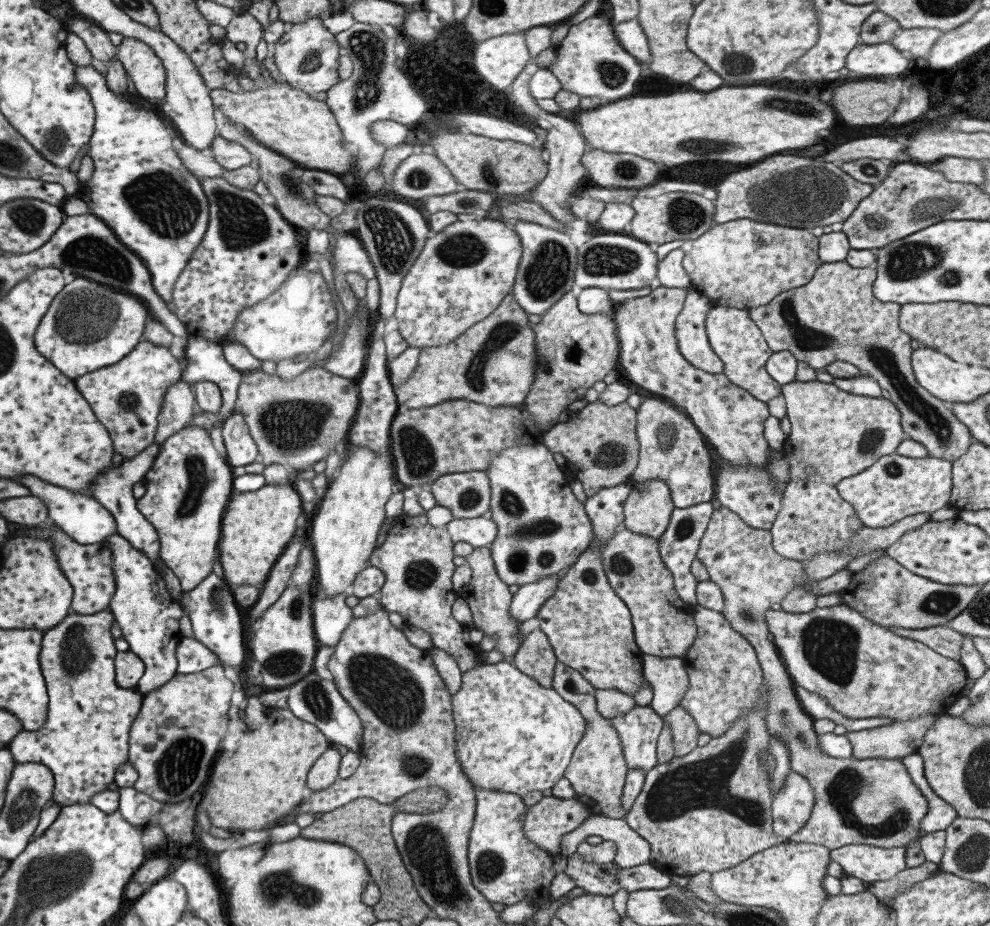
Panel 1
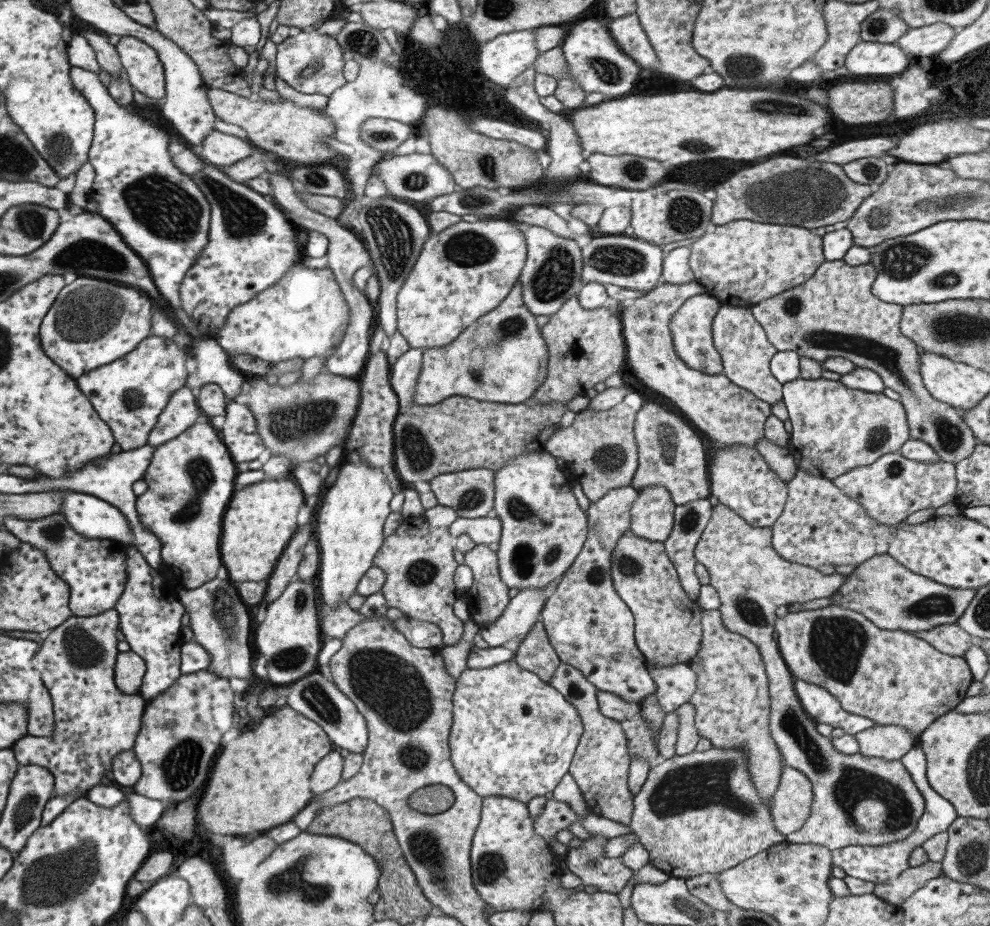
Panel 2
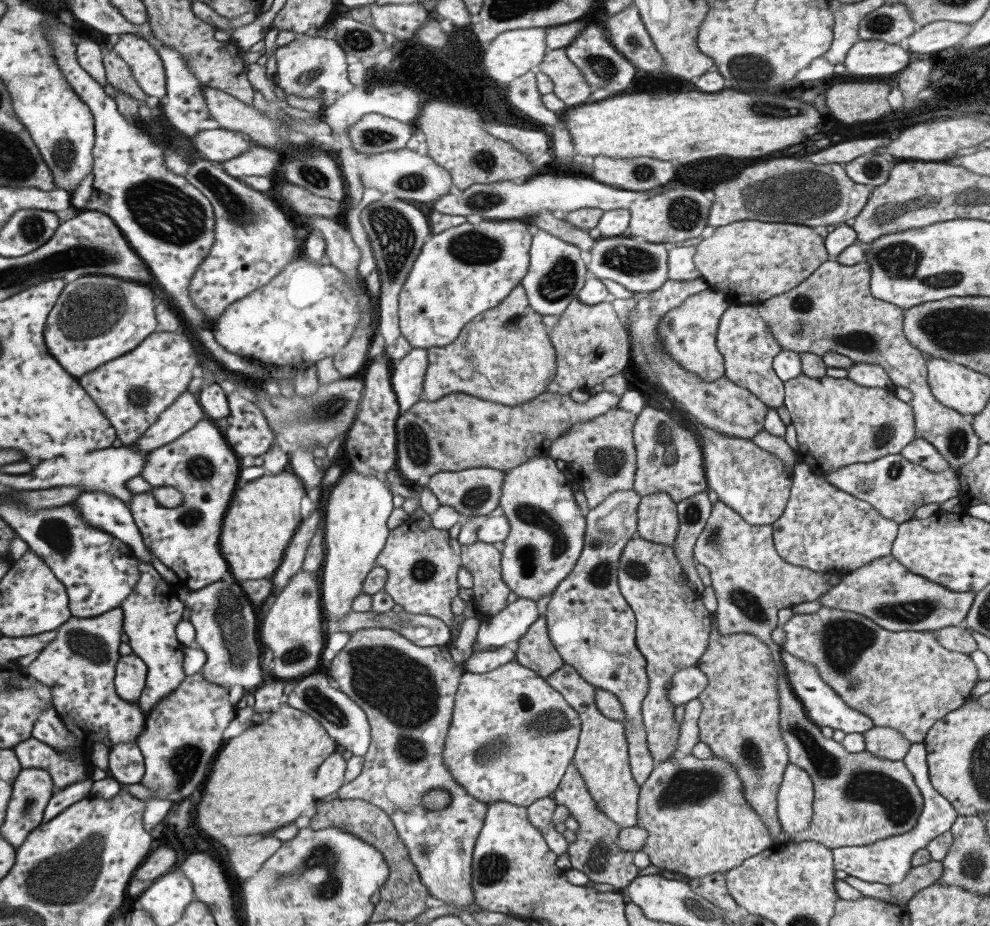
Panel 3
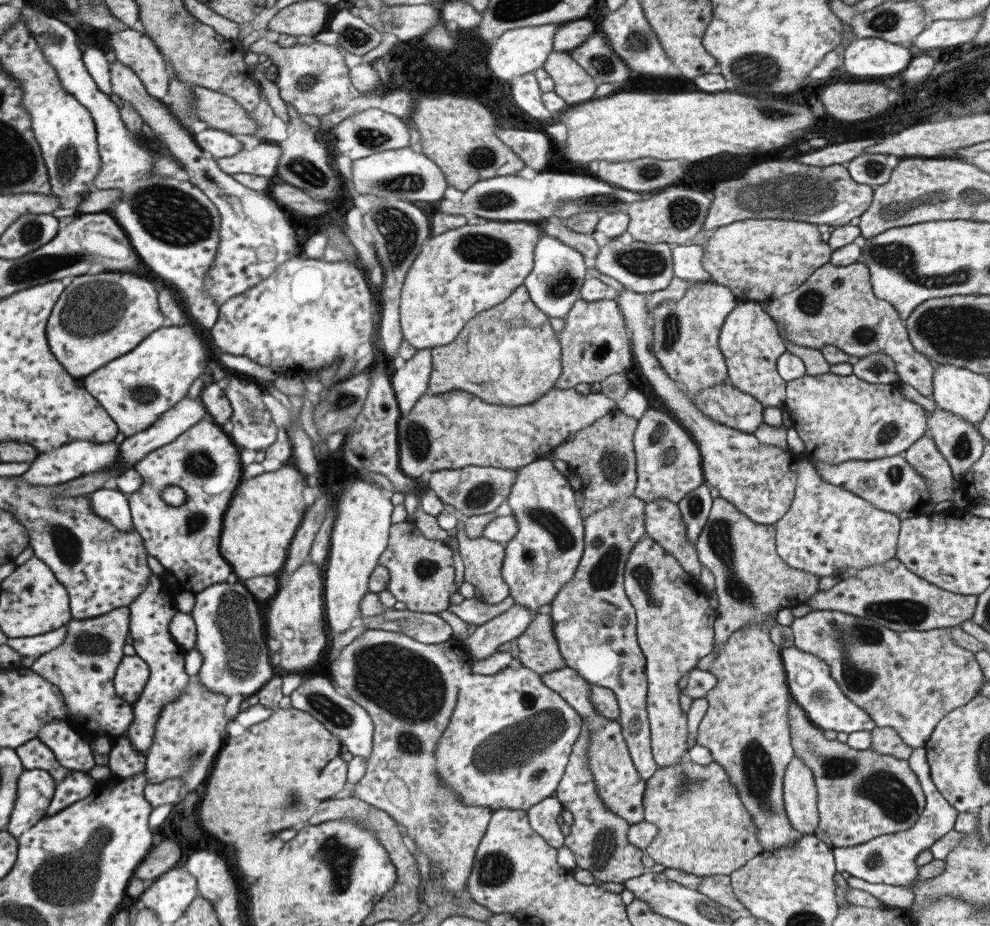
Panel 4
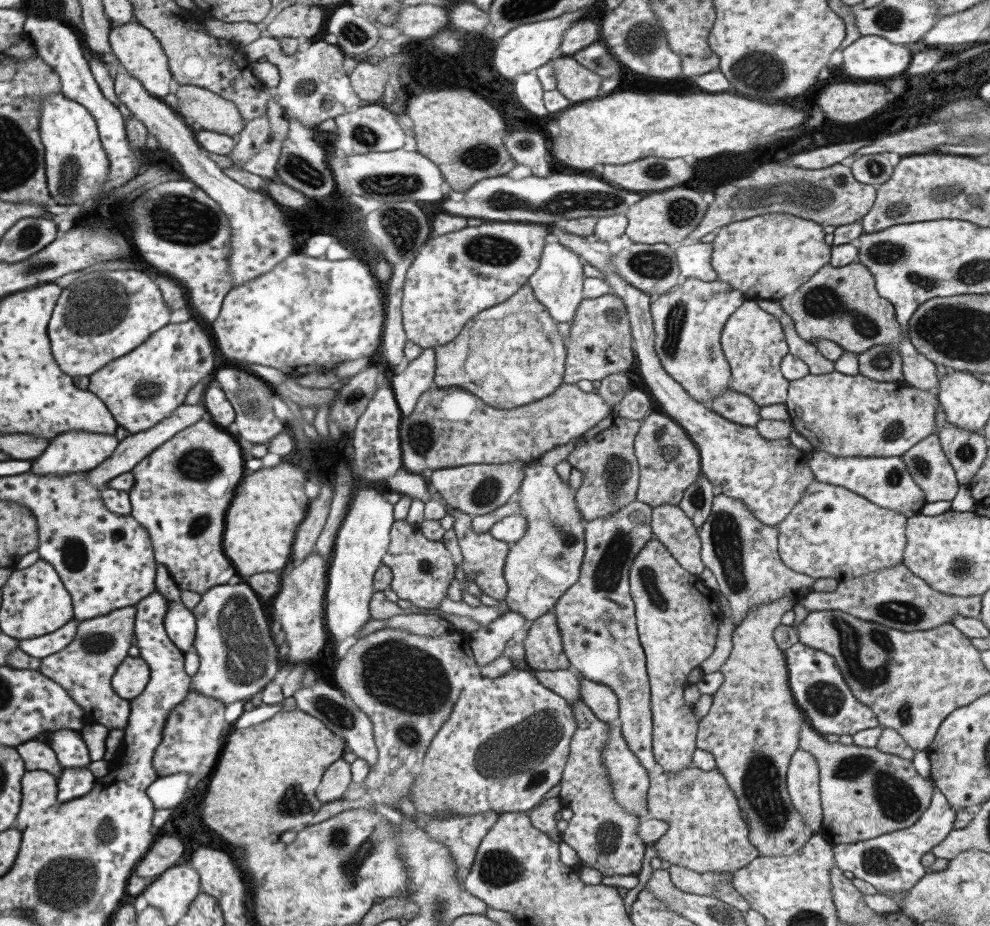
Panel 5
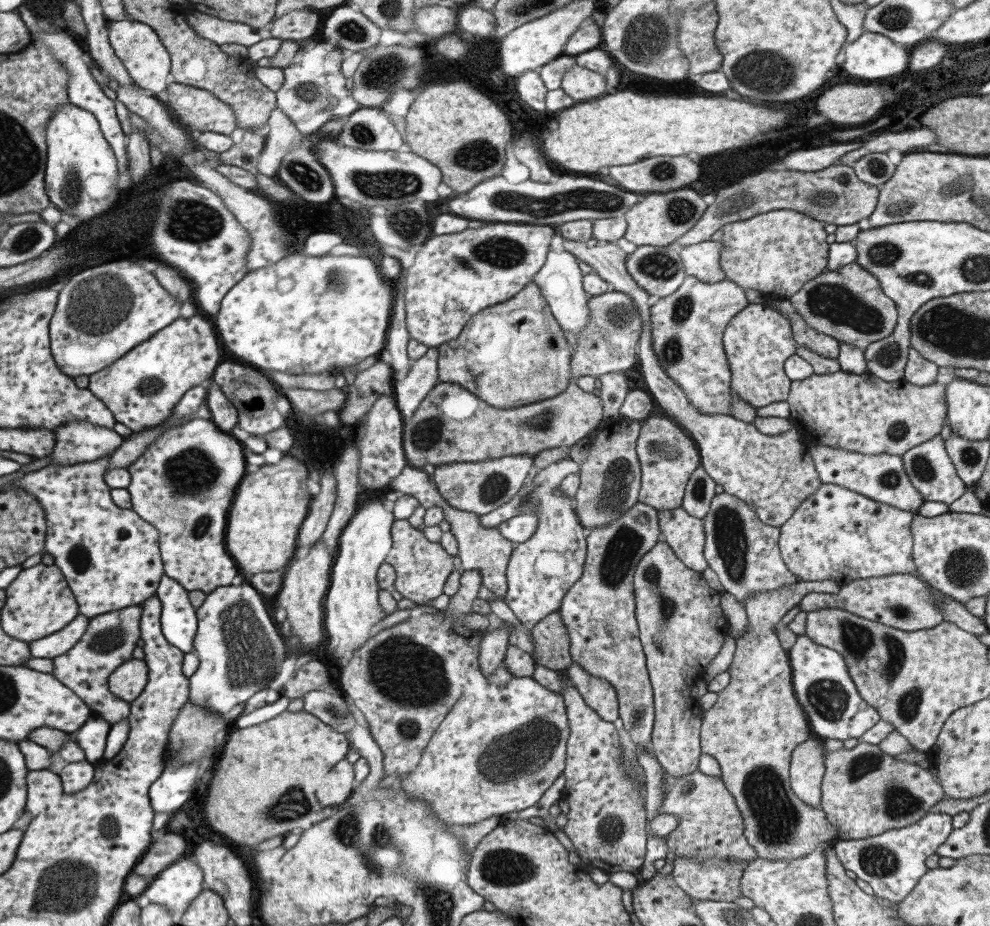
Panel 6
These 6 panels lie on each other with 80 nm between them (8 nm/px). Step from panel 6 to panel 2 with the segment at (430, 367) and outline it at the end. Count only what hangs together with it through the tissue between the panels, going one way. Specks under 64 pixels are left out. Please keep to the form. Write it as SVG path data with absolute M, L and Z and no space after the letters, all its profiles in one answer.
M422 349L406 350L389 368L390 385L401 411L412 404L412 394L421 369Z

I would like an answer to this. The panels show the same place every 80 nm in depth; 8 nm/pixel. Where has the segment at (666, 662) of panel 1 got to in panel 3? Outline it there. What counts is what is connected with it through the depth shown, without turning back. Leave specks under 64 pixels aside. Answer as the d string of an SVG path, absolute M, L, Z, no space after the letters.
M697 667L681 668L673 673L672 680L668 685L667 698L673 708L685 705L688 701L698 698L700 692L707 685L705 674Z

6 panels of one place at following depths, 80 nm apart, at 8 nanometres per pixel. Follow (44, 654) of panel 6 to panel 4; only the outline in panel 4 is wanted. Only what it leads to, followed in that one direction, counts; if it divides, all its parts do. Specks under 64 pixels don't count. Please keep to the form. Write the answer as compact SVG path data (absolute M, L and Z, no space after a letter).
M67 626L39 636L23 638L9 637L5 650L15 650L23 656L33 656L34 660L41 658L44 654L51 652L55 646L61 645L67 638Z

